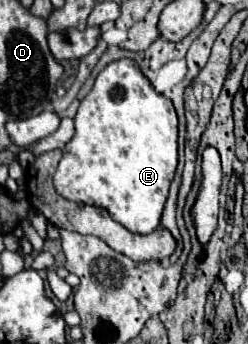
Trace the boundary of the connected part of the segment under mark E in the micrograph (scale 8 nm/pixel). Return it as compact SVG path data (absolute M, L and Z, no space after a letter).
M121 58L107 64L95 78L93 90L81 100L75 116L75 136L65 144L63 158L53 176L55 190L77 204L99 206L129 232L153 232L165 208L169 184L177 170L177 114L173 102L157 94L135 60Z

